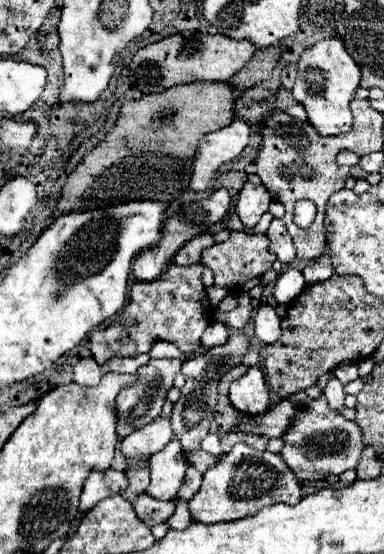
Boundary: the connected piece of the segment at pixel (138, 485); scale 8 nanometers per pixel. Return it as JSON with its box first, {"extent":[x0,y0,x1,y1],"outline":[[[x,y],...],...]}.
{"extent":[121,469,149,503],"outline":[[[125,469],[127,479],[129,479],[129,489],[125,493],[121,493],[127,501],[135,503],[135,499],[145,493],[145,489],[149,487],[149,469]]]}

